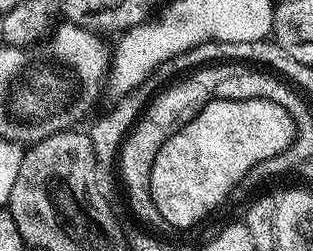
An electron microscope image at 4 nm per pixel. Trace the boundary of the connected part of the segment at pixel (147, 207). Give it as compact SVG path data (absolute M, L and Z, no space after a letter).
M164 86L149 100L140 117L136 119L136 125L128 131L118 157L120 180L124 183L125 194L128 195L128 208L142 223L149 224L152 228L161 227L162 221L158 206L154 206L154 198L150 194L150 174L158 150L162 150L162 146L172 137L170 130L177 128L170 128L170 90Z

